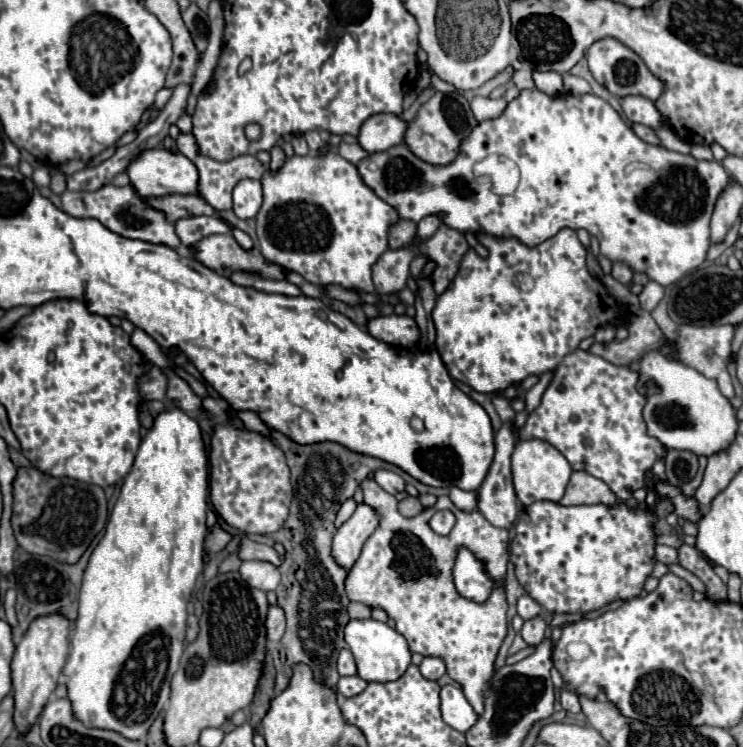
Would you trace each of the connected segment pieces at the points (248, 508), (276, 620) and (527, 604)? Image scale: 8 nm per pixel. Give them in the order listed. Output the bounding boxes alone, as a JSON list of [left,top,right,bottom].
[[209,419,293,535],[267,605,285,641],[517,593,543,619]]

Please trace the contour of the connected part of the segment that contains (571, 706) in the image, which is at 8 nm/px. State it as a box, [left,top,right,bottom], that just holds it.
[561,689,581,713]

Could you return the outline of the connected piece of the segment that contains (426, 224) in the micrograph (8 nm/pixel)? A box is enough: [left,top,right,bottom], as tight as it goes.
[417,217,441,239]

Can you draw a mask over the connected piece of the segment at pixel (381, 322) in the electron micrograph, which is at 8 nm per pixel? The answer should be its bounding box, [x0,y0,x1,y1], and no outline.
[367,315,419,347]

